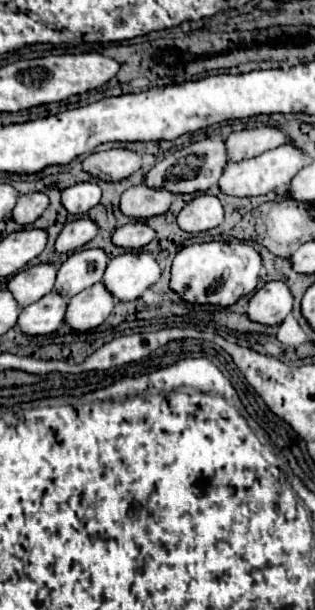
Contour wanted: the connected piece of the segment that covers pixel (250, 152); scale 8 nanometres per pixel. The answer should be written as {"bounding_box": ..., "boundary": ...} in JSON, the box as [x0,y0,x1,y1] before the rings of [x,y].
{"bounding_box":[227,125,289,161],"boundary":[[[273,125],[253,127],[235,131],[227,137],[227,153],[231,161],[241,161],[249,157],[257,157],[259,153],[265,153],[269,149],[275,149],[289,141],[289,135]]]}

